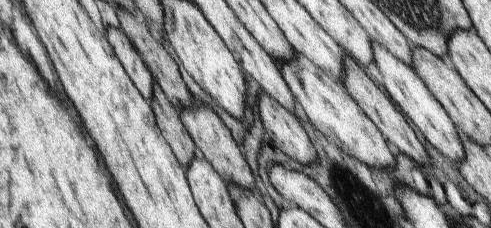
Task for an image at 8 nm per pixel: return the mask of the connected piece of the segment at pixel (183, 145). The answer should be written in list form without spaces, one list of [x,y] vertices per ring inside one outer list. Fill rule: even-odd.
[[[155,83],[153,95],[158,128],[162,131],[164,139],[170,145],[170,149],[172,149],[172,153],[178,159],[178,163],[184,161],[184,169],[186,169],[195,159],[194,141],[190,139],[186,127],[182,125],[176,109],[174,109],[175,105],[172,105],[172,102],[163,93],[158,83]]]

